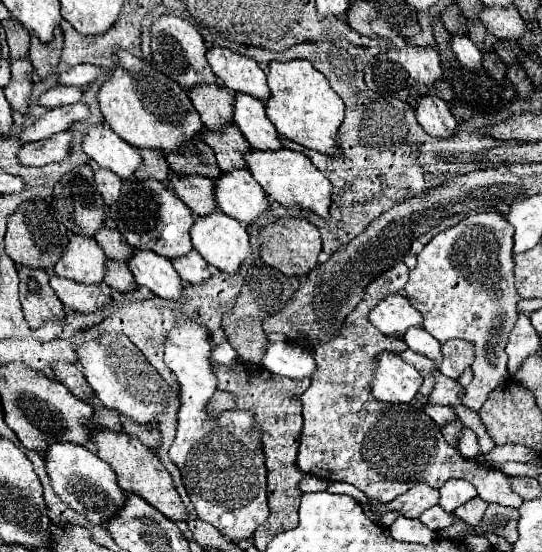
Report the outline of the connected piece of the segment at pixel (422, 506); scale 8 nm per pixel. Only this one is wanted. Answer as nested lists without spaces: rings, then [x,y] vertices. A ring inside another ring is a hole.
[[[417,483],[415,487],[411,487],[411,491],[403,493],[401,497],[391,501],[389,505],[381,505],[381,503],[371,501],[371,507],[379,513],[397,509],[405,517],[419,517],[425,509],[429,509],[435,503],[439,503],[439,491],[435,487],[429,487],[427,483]]]

